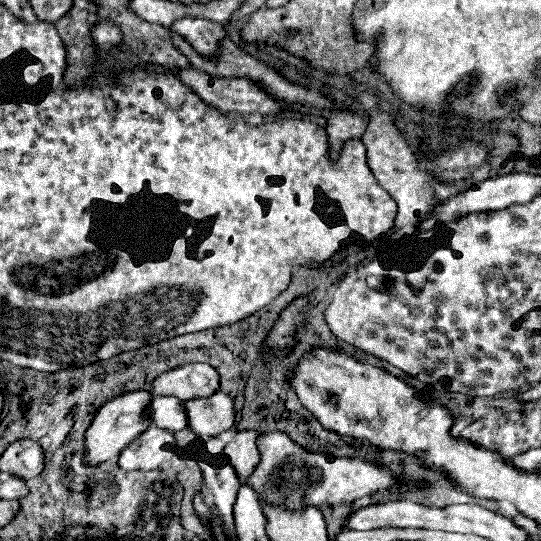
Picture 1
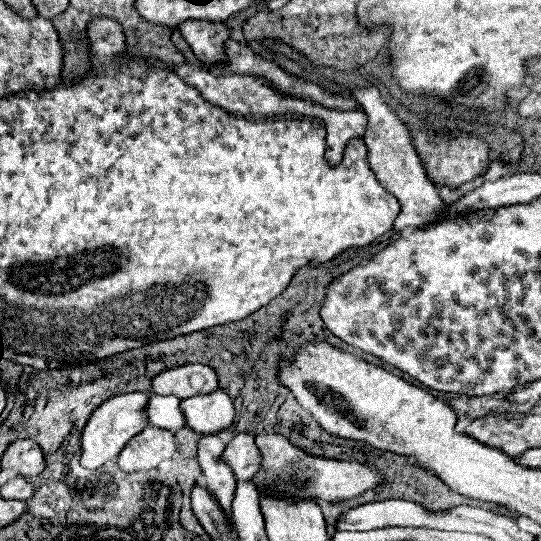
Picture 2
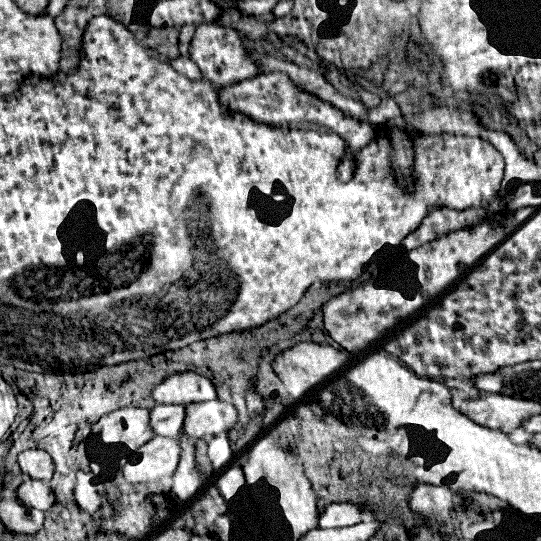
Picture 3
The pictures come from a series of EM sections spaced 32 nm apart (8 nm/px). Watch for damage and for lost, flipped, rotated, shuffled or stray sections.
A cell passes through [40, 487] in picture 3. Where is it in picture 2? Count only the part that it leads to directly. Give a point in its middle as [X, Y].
[20, 488]

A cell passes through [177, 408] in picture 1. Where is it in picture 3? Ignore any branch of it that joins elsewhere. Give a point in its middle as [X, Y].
[166, 421]

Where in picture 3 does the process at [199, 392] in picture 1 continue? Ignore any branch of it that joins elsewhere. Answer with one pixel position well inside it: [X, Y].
[181, 388]

